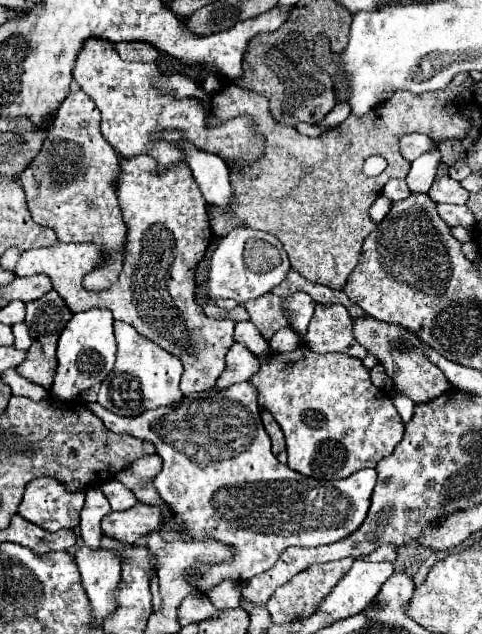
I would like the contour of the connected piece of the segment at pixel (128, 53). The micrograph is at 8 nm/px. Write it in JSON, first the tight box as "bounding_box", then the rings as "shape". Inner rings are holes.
{"bounding_box":[113,41,161,63],"shape":[[[121,41],[121,43],[115,43],[113,49],[121,55],[123,61],[151,63],[151,61],[157,61],[161,55],[161,51],[157,47],[153,47],[151,43],[145,43],[145,41]]]}

